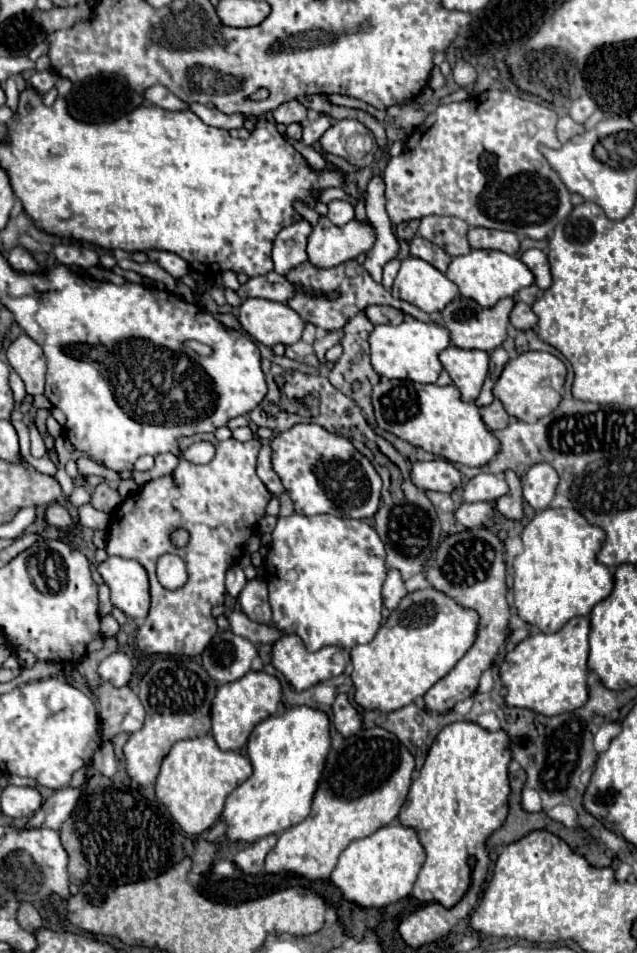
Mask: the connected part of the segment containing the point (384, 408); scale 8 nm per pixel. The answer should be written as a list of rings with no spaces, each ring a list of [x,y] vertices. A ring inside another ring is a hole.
[[[380,378],[380,382],[372,386],[372,408],[378,428],[450,462],[484,466],[500,450],[500,442],[484,426],[476,404],[462,402],[460,390],[454,384],[436,386]]]

